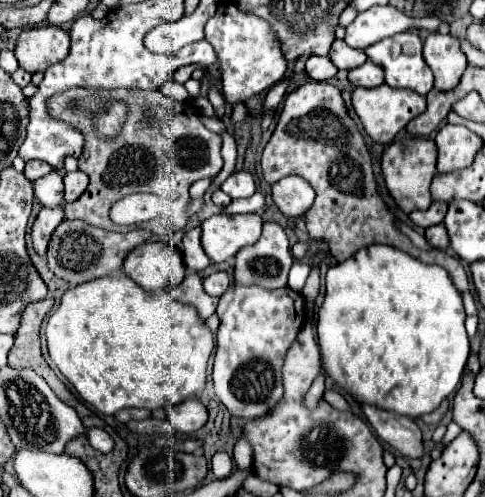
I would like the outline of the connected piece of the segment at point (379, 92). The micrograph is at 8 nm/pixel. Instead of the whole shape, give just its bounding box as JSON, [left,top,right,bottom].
[353,83,425,145]

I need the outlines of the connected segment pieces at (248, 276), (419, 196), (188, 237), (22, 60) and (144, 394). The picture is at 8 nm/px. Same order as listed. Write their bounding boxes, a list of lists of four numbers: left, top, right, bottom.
[[235,223,293,287],[381,137,437,213],[183,229,211,271],[15,25,69,73],[45,275,215,415]]

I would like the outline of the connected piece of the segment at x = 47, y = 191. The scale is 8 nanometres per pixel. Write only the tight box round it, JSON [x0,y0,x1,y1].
[33,171,63,207]

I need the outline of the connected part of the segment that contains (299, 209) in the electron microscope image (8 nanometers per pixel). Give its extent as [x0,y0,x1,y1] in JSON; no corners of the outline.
[271,175,313,217]

